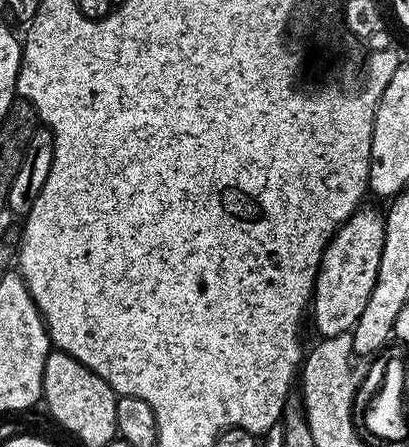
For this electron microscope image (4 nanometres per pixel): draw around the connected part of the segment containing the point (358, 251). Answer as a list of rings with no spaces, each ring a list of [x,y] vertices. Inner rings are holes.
[[[359,206],[339,225],[322,254],[312,296],[314,327],[319,336],[353,332],[360,313],[364,313],[364,305],[368,305],[368,297],[372,297],[376,273],[380,273],[380,253],[384,253],[386,221],[381,210],[373,211],[366,206]]]

